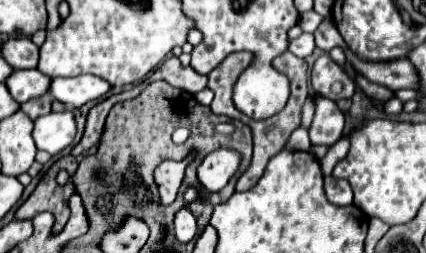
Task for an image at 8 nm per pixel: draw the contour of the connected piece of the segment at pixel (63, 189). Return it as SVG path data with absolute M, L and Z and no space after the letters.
M72 155L56 161L48 169L48 173L42 177L42 181L38 183L34 193L18 207L16 219L32 219L36 213L50 211L56 217L56 229L64 227L64 223L68 221L68 215L70 215L68 199L74 195L74 183L68 181L66 185L58 185L56 175L60 169L66 169L70 175L74 175L76 165L78 165L78 159Z

